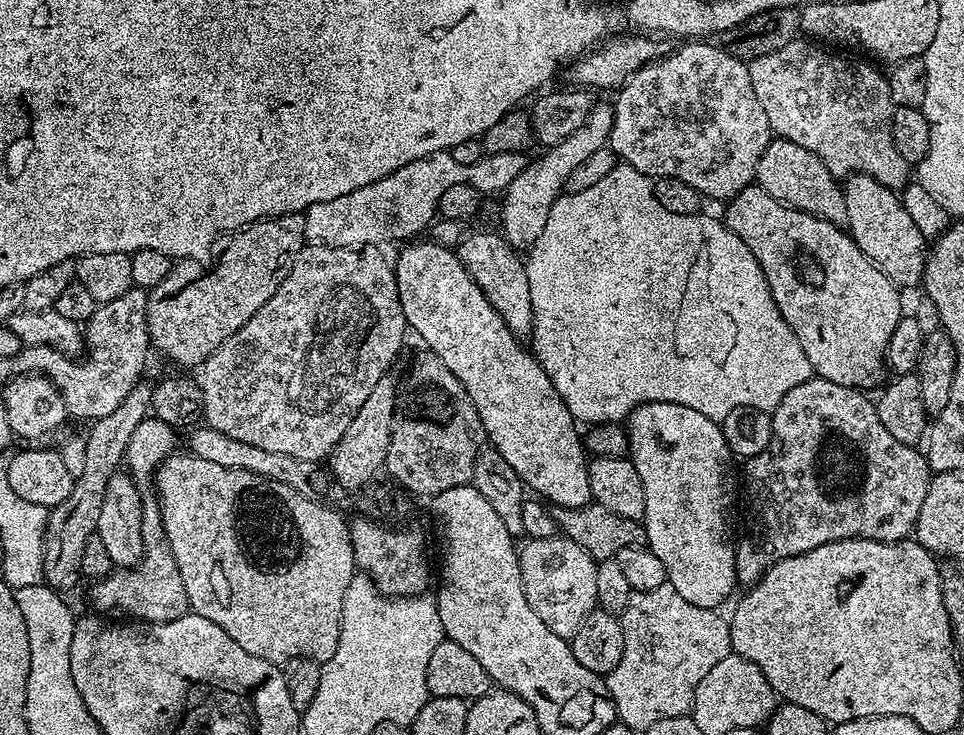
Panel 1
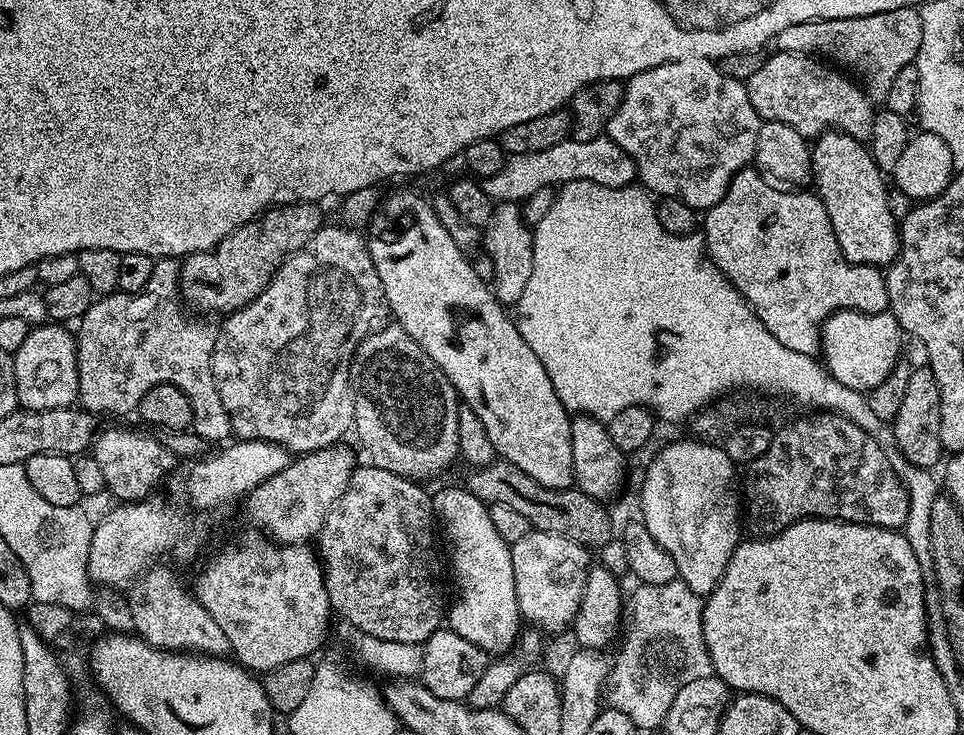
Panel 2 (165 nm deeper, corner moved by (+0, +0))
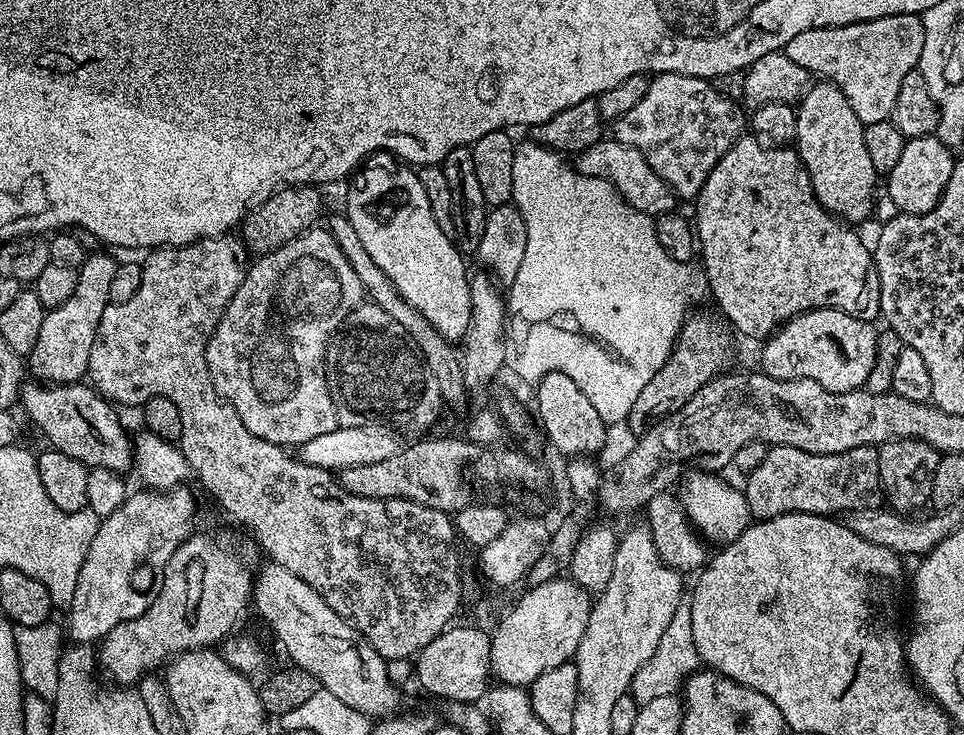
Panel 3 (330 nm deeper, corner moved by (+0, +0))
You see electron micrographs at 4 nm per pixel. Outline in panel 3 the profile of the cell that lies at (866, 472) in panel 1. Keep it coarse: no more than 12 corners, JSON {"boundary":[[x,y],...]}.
{"boundary":[[769,447],[742,491],[756,520],[881,503],[880,453]]}

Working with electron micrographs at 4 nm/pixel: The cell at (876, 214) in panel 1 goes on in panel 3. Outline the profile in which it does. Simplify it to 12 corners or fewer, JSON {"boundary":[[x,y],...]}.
{"boundary":[[838,86],[800,97],[794,147],[816,201],[852,226],[878,174]]}

